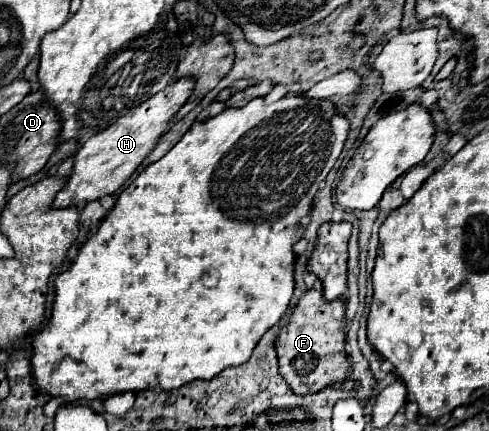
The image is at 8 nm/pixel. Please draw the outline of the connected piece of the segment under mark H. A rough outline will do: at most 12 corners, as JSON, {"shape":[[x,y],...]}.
{"shape":[[182,77],[90,137],[54,209],[116,193],[186,103]]}

